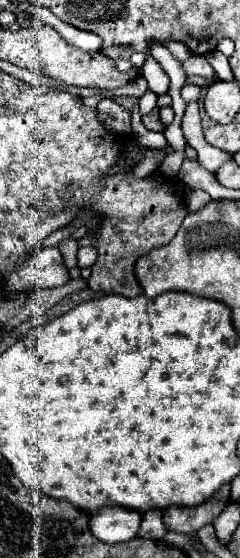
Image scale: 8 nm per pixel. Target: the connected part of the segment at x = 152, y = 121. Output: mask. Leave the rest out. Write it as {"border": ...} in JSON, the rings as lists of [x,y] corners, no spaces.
{"border":[[[155,107],[149,115],[143,117],[143,125],[149,129],[149,131],[157,131],[157,133],[163,133],[167,127],[163,125],[163,121],[159,119],[159,107]]]}

